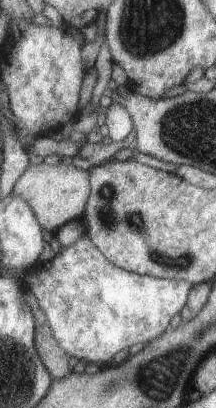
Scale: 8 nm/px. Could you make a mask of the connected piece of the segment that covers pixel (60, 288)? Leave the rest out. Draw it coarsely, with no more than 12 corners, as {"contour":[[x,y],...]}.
{"contour":[[87,234],[25,274],[61,349],[100,366],[158,338],[193,284]]}

